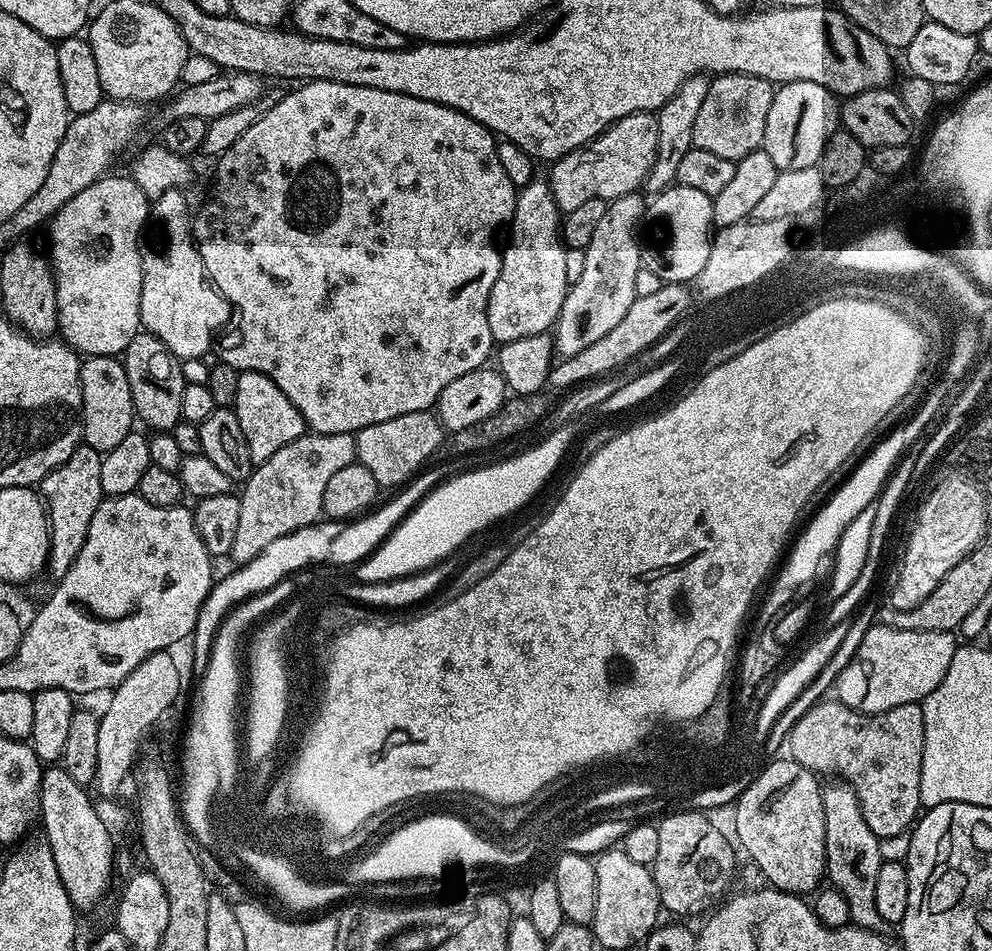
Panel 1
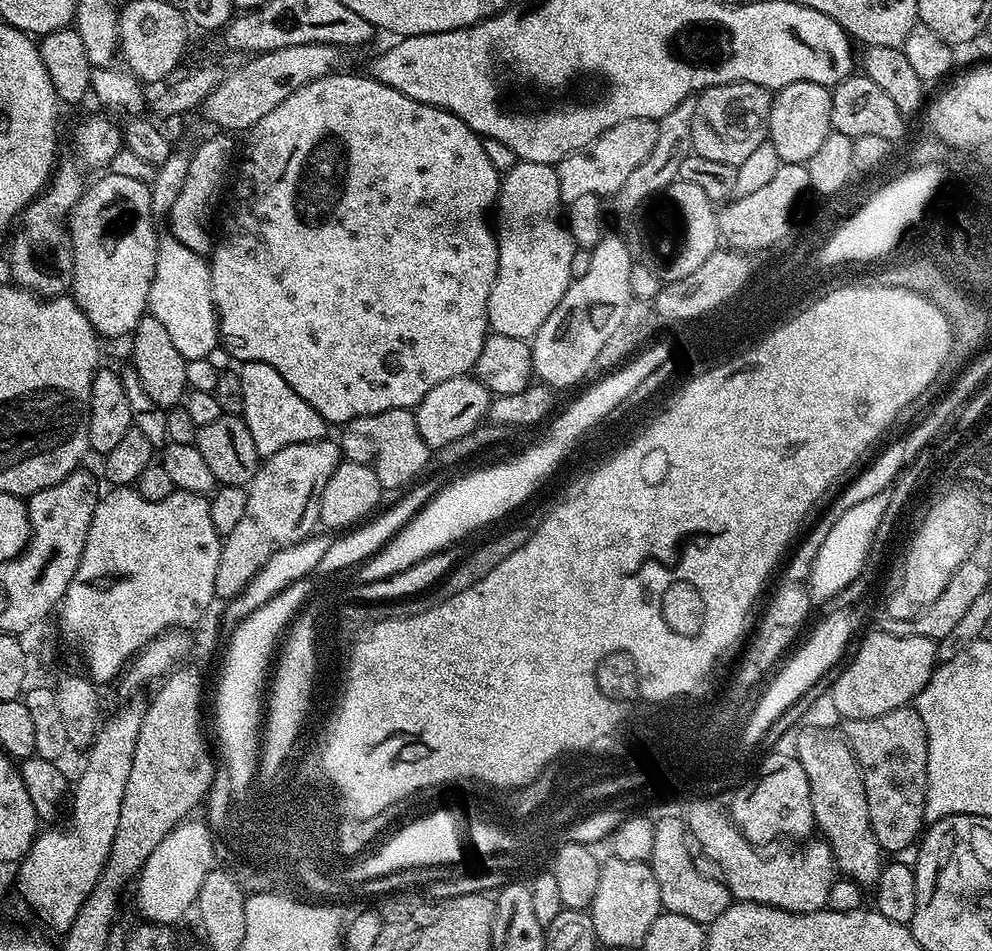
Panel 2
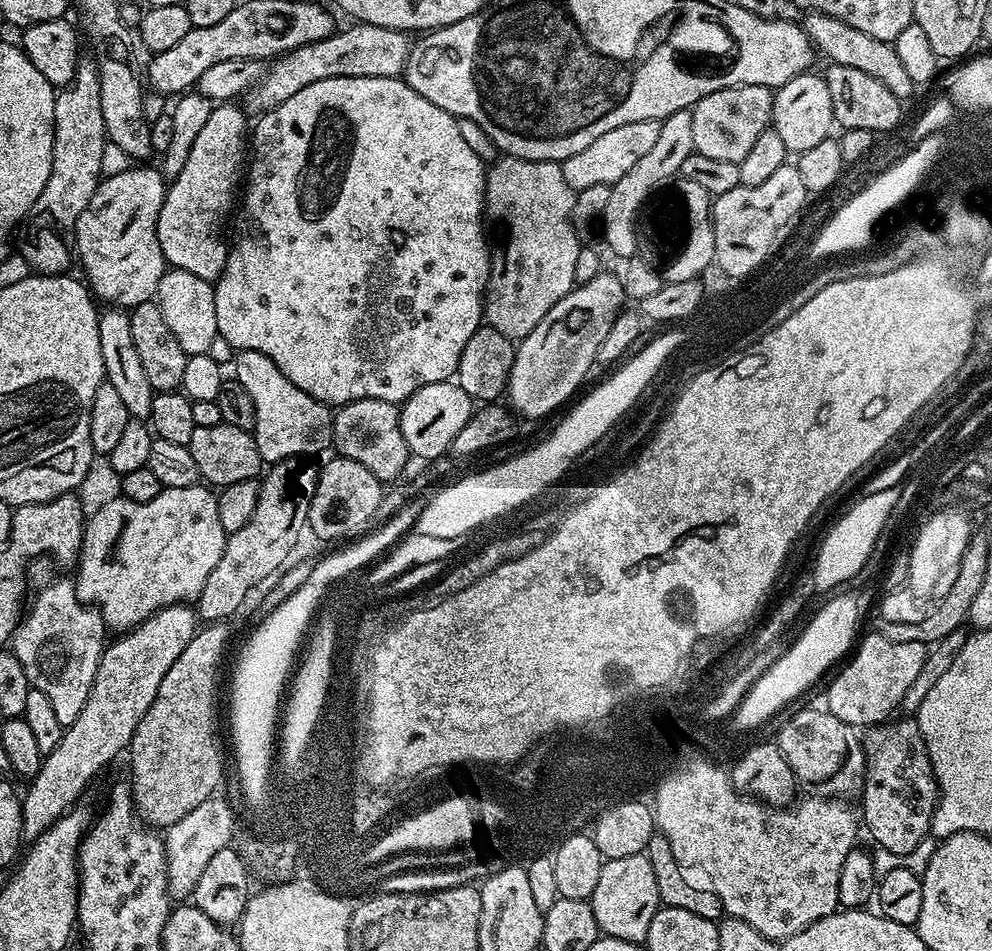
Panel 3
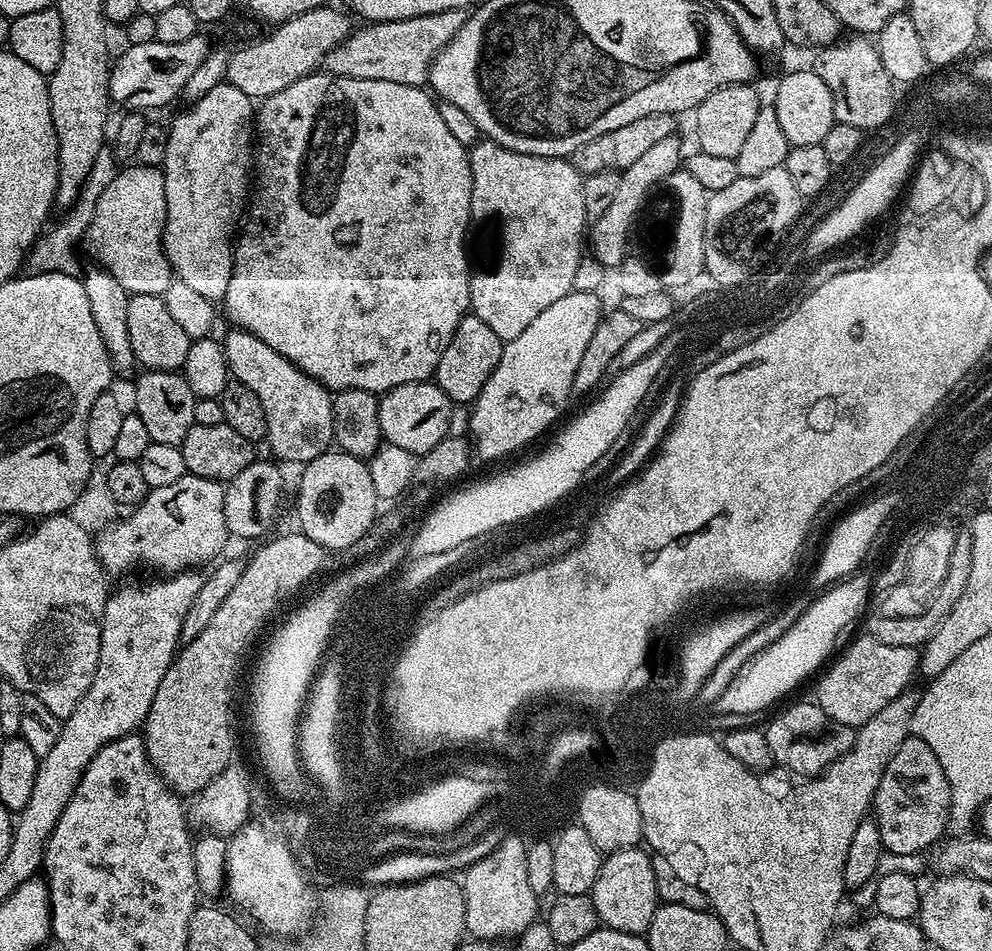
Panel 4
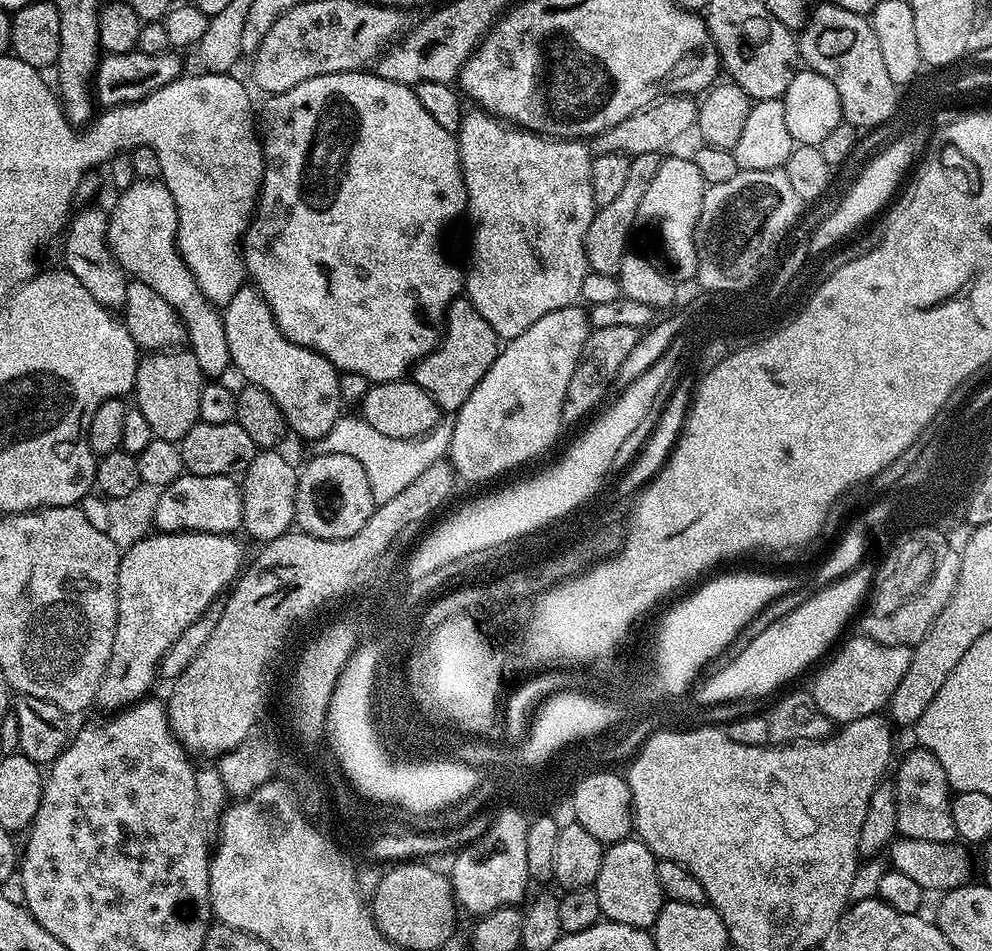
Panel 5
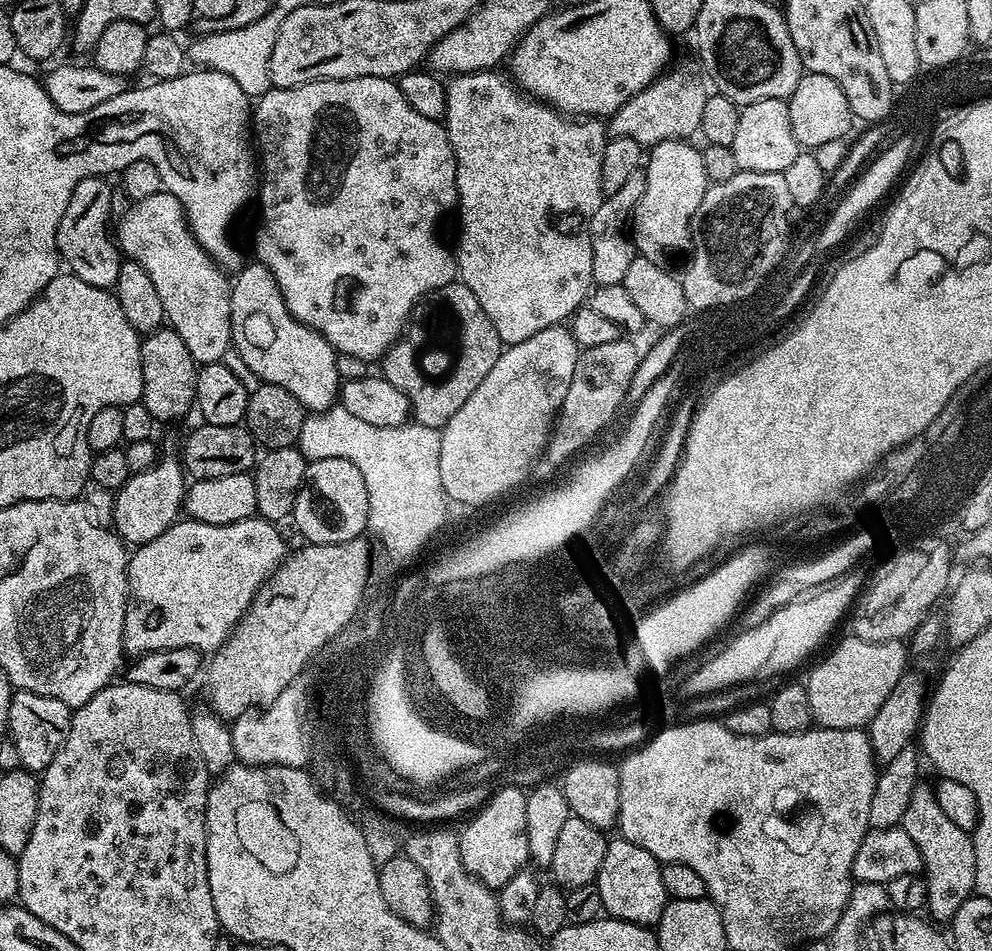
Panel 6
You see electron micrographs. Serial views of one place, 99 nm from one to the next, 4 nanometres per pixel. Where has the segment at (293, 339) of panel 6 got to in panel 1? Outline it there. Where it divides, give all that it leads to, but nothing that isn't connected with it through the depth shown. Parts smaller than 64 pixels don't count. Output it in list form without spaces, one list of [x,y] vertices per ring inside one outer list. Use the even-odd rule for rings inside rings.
[[[241,372],[238,376],[237,396],[234,411],[238,418],[238,426],[242,426],[242,434],[246,434],[246,446],[250,446],[250,458],[253,465],[266,462],[270,454],[282,450],[299,436],[305,435],[306,425],[302,414],[298,414],[298,406],[266,378],[266,374],[257,372]]]

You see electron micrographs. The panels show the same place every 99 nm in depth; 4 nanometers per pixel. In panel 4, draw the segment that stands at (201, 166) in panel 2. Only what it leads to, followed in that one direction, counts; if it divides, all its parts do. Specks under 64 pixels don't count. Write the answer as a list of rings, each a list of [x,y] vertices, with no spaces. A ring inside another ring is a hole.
[[[227,82],[214,86],[201,96],[199,100],[193,100],[187,105],[185,112],[180,112],[173,118],[168,128],[168,149],[162,165],[164,171],[164,189],[170,193],[170,207],[168,209],[168,221],[164,224],[164,253],[172,267],[173,277],[186,286],[191,286],[196,293],[202,294],[202,298],[213,302],[223,301],[226,294],[226,286],[230,286],[230,274],[232,273],[232,253],[234,251],[234,237],[238,232],[238,225],[246,212],[246,205],[250,200],[250,185],[254,180],[254,101],[252,97],[242,94],[238,86]]]

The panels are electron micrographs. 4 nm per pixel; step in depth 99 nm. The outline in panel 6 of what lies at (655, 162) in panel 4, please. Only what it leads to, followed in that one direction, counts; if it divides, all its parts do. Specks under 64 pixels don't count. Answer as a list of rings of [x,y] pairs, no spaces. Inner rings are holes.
[[[644,168],[634,170],[630,179],[618,190],[607,193],[604,201],[594,210],[594,214],[588,223],[588,233],[592,243],[592,282],[596,286],[614,286],[623,284],[626,278],[626,270],[630,262],[638,255],[633,237],[626,229],[629,227],[632,212],[636,204],[642,198],[646,190],[646,174]],[[624,228],[625,232],[624,233]],[[628,235],[628,236],[627,236]]]

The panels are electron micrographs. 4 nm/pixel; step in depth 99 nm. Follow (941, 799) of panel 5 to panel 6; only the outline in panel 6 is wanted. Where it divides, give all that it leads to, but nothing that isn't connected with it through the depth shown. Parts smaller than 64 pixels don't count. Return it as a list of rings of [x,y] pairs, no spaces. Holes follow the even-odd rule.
[[[918,783],[911,794],[902,826],[906,834],[910,834],[914,846],[918,846],[918,854],[922,854],[922,875],[928,882],[927,915],[936,922],[950,922],[954,914],[958,914],[962,902],[966,902],[973,895],[976,886],[974,846],[969,832],[962,830],[962,826],[954,826],[954,822],[950,822],[950,818],[942,814],[942,806],[938,806],[935,791],[924,784]]]

